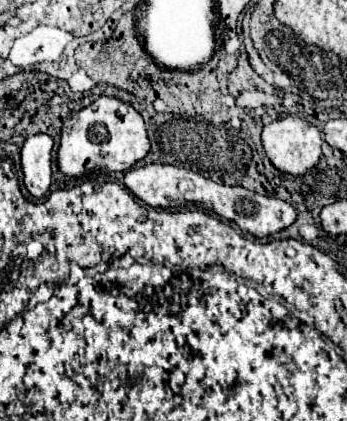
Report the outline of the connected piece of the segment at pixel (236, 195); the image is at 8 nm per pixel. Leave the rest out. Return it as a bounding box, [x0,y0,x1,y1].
[124,165,296,237]

